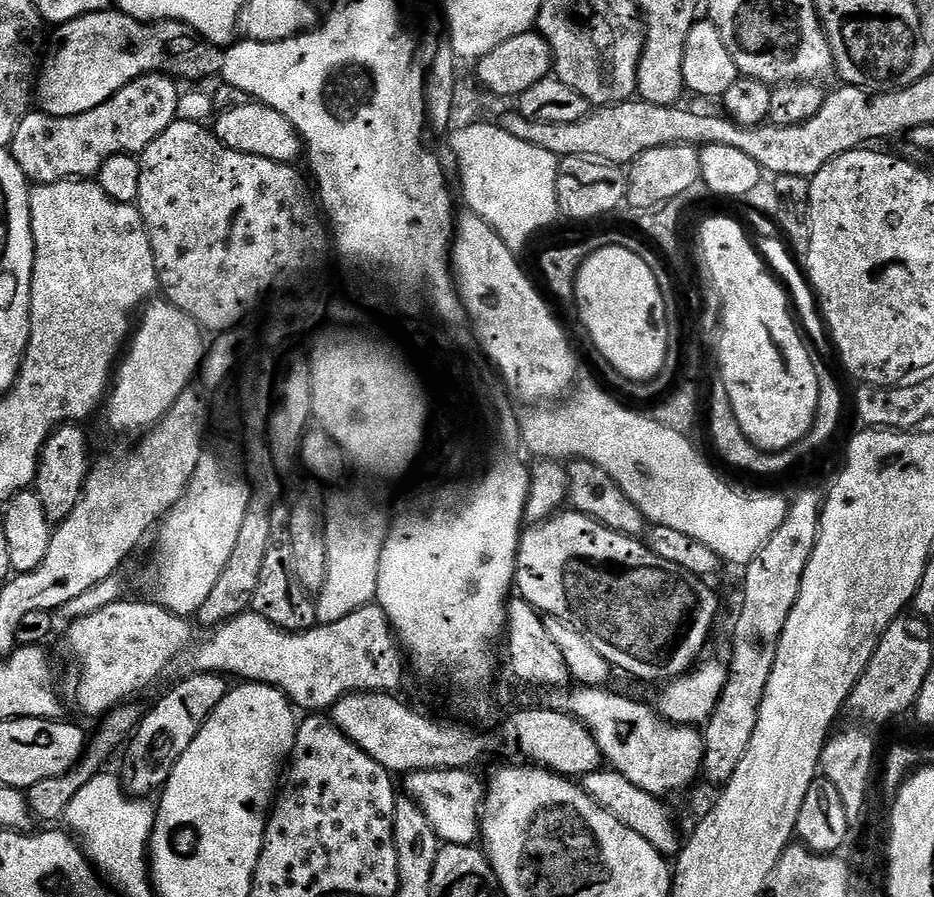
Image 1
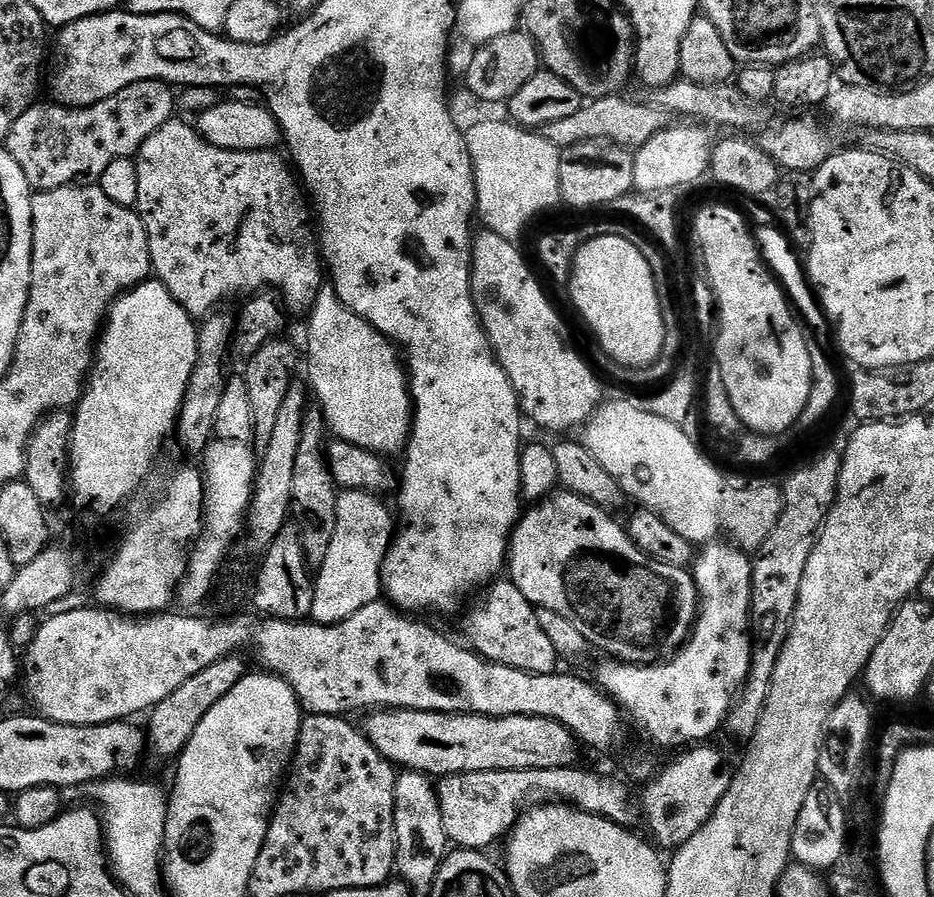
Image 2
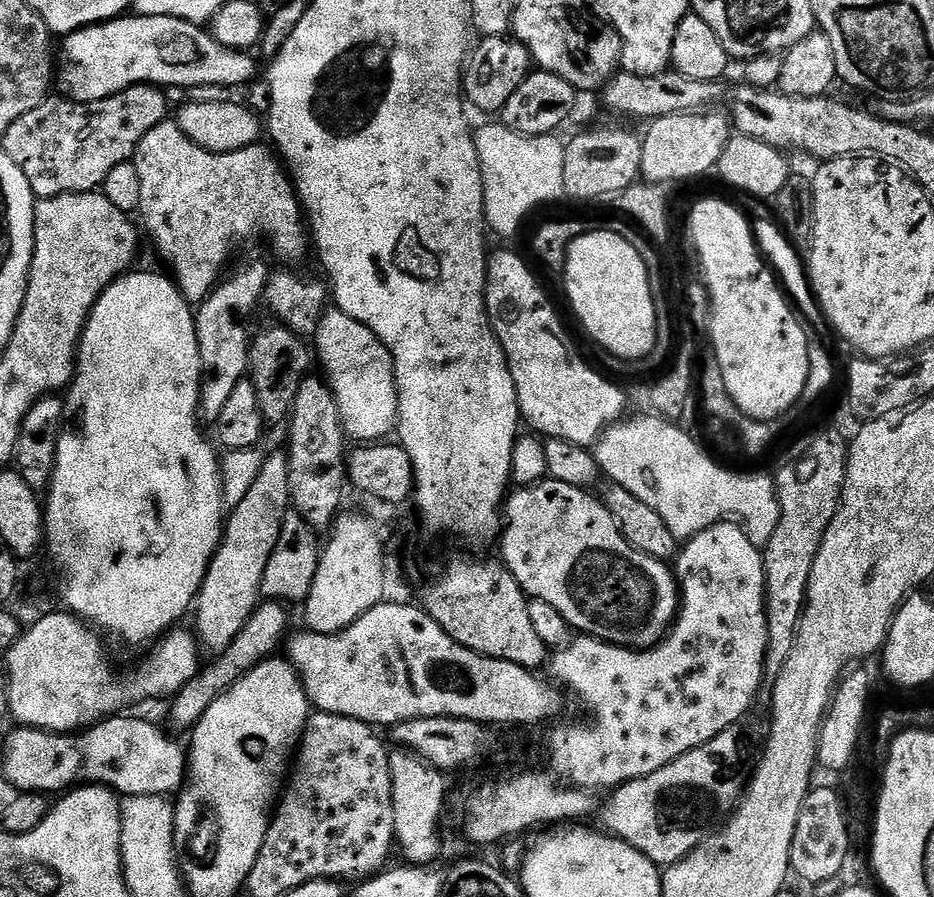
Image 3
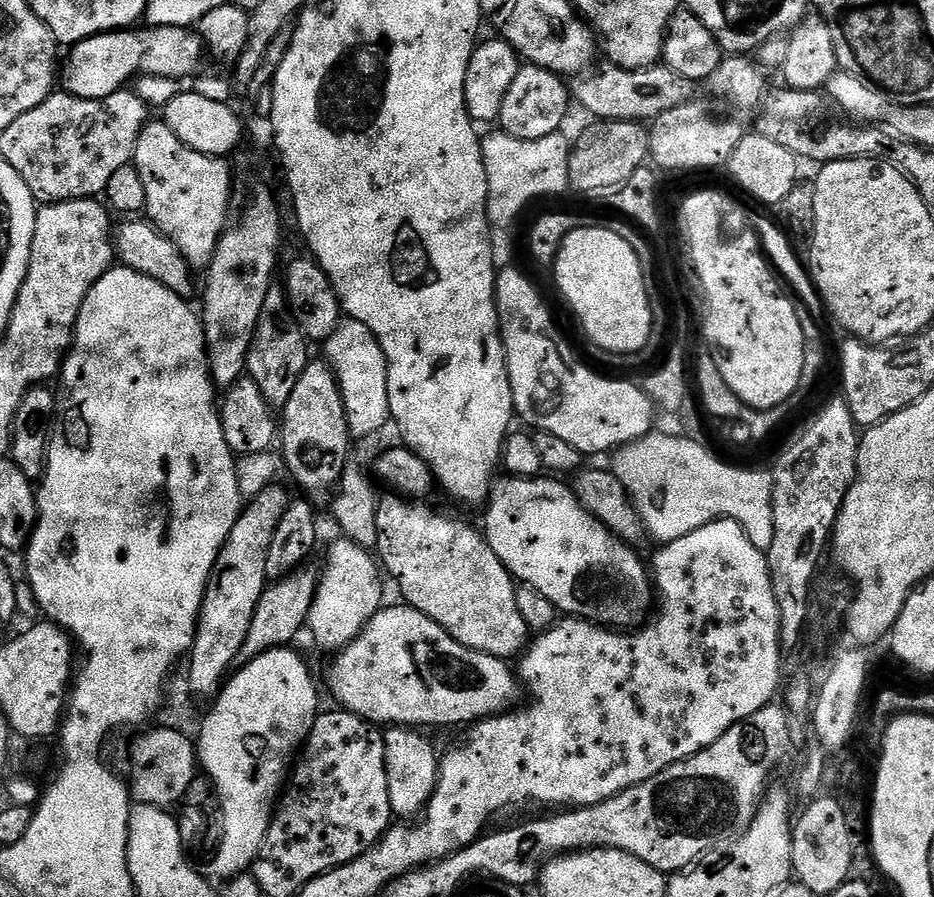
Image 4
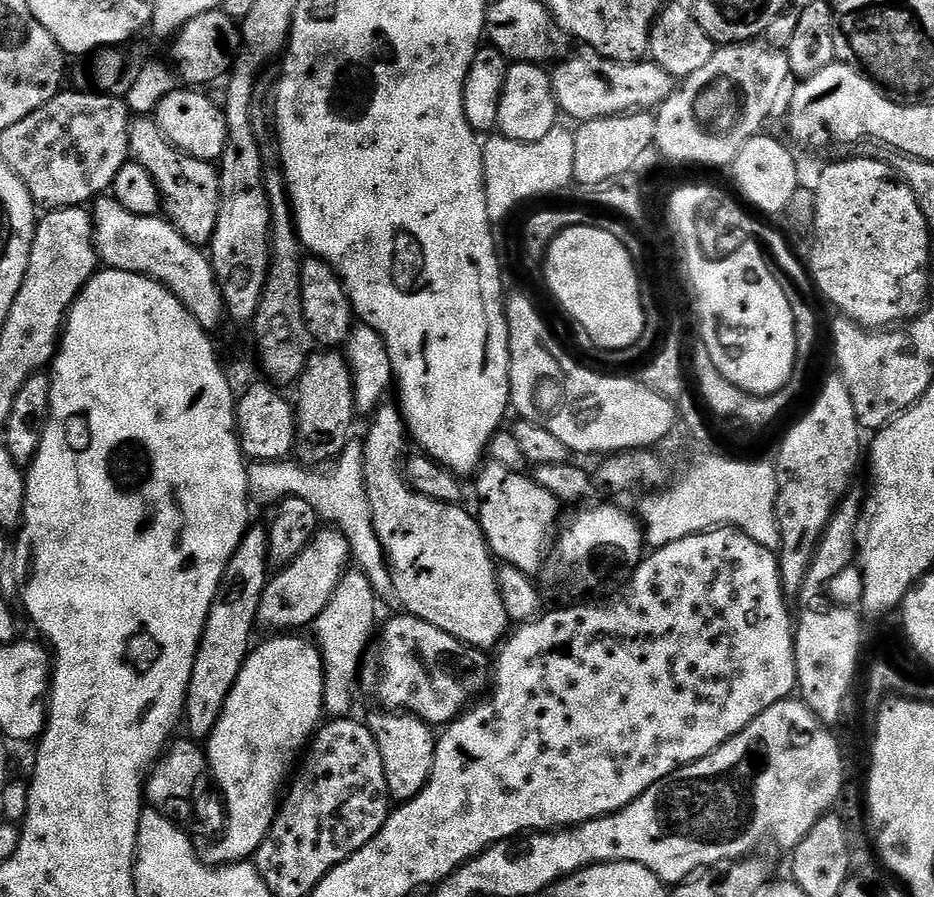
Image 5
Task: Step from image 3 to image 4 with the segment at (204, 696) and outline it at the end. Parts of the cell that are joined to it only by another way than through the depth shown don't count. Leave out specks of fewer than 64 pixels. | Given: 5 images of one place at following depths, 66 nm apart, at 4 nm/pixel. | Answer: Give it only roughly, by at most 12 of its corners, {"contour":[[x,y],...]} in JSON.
{"contour":[[317,573],[269,583],[240,660],[289,647],[305,631]]}

